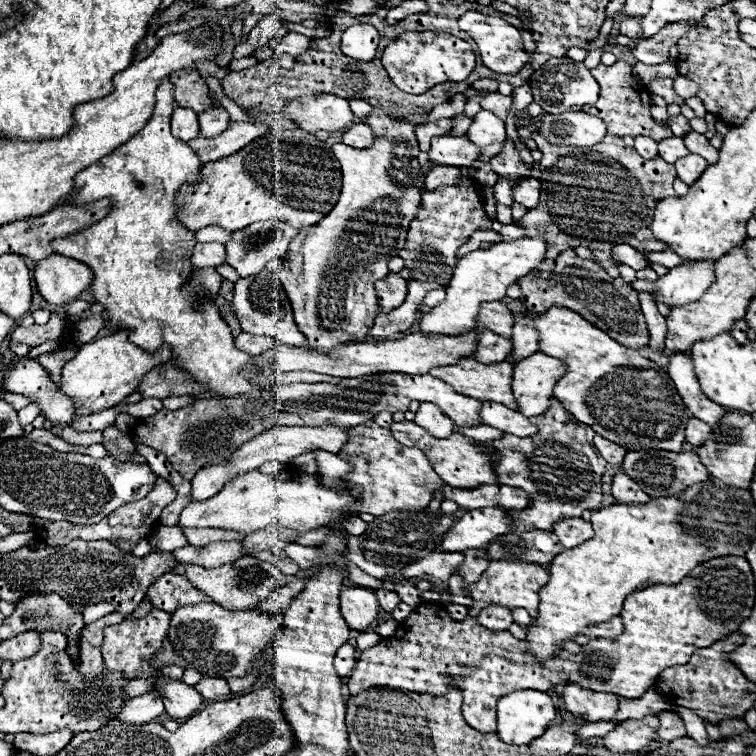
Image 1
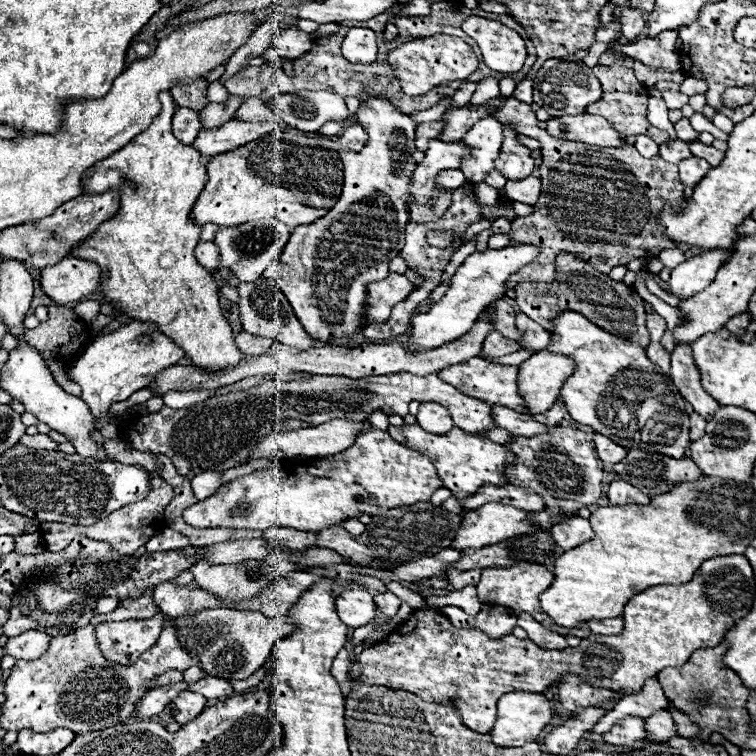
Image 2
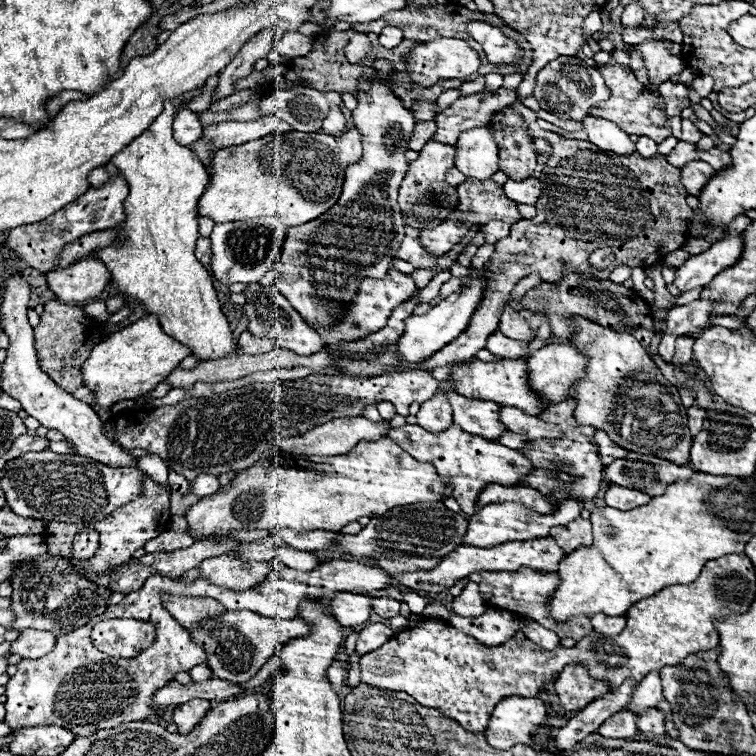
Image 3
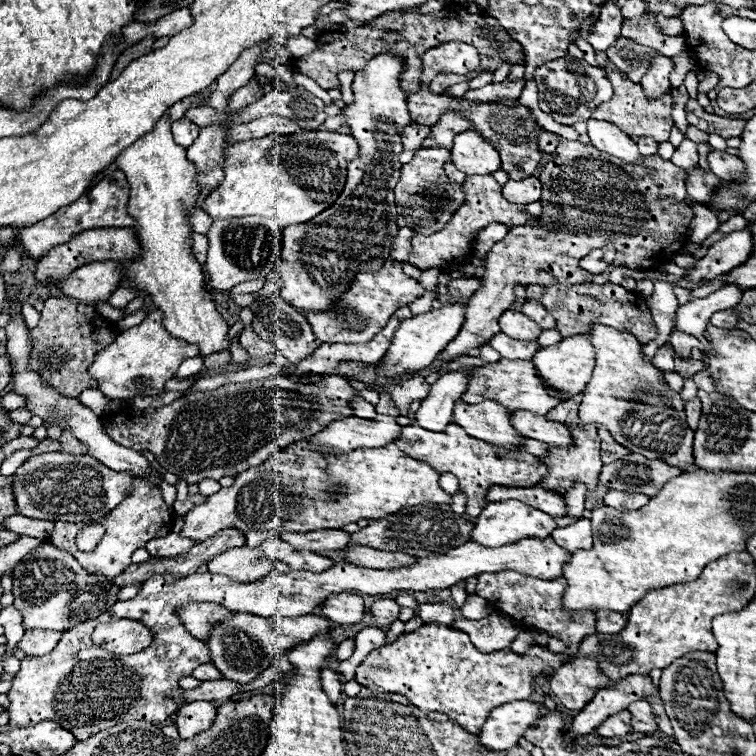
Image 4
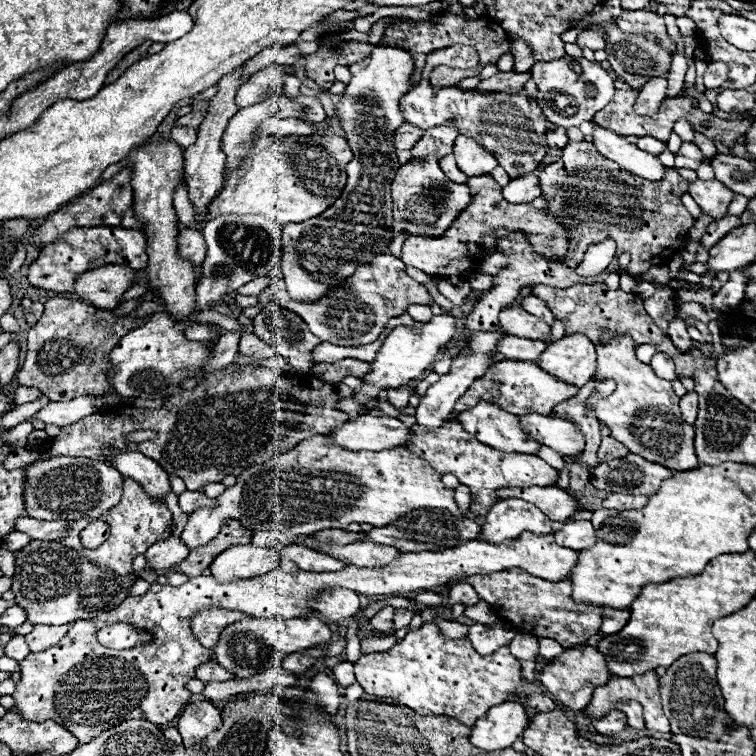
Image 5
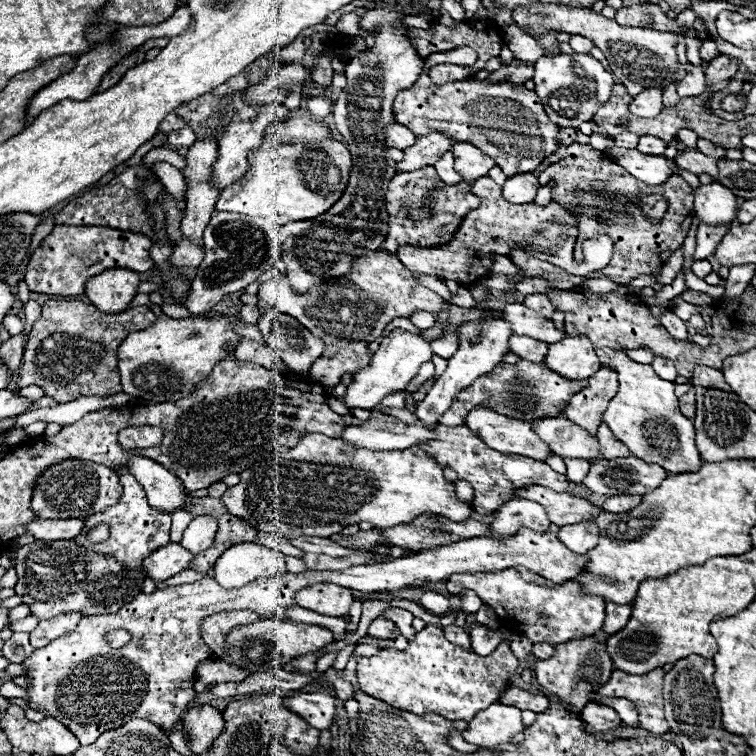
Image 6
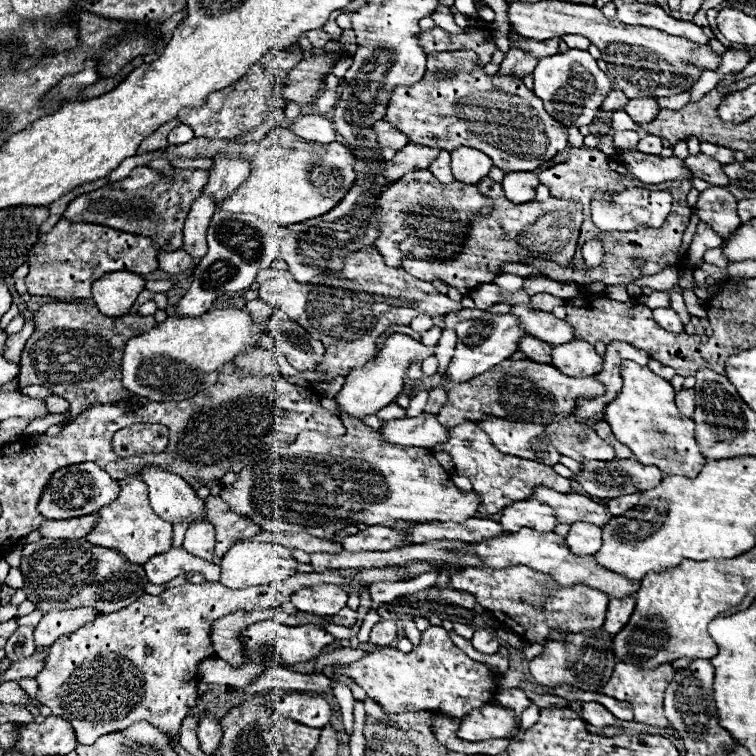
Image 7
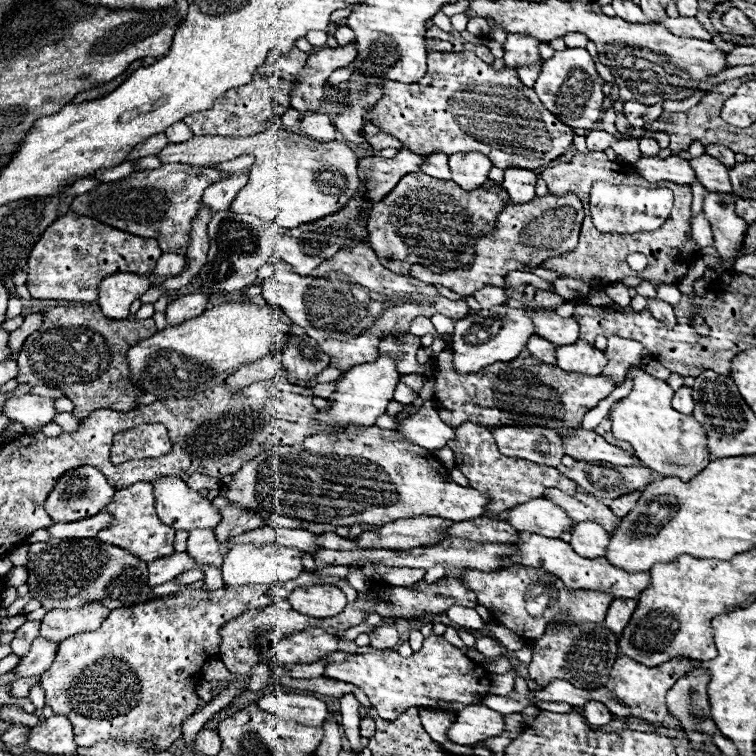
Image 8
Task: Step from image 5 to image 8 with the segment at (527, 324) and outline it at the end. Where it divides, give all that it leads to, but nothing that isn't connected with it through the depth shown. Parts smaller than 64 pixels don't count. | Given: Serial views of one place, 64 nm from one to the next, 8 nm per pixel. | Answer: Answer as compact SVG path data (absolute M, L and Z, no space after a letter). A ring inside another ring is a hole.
M524 310L532 316L536 334L554 346L564 346L564 344L574 344L578 340L578 324L572 318L562 318L552 310Z

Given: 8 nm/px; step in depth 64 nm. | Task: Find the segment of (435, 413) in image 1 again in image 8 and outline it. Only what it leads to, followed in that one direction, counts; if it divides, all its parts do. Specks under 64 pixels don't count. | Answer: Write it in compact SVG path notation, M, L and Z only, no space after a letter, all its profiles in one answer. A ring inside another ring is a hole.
M496 306L490 310L480 310L468 318L456 320L454 324L454 370L456 374L474 374L482 370L482 366L490 366L502 360L514 360L522 348L526 346L528 338L534 334L532 320L518 308L504 308Z

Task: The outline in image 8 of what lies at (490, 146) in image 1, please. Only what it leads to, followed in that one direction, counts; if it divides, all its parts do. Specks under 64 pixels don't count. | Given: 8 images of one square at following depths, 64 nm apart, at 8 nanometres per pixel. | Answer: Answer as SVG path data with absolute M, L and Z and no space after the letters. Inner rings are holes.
M458 152L450 156L452 180L464 190L474 190L488 180L492 162L482 152Z

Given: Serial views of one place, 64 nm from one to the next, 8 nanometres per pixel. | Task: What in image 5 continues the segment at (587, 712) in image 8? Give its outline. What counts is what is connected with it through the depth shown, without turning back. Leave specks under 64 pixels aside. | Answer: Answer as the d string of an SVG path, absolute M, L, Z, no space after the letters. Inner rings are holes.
M612 710L612 714L606 714L602 720L594 722L594 730L596 730L598 734L606 734L606 736L618 734L618 732L622 732L626 726L628 726L626 716L624 716L624 712L618 712L618 710Z

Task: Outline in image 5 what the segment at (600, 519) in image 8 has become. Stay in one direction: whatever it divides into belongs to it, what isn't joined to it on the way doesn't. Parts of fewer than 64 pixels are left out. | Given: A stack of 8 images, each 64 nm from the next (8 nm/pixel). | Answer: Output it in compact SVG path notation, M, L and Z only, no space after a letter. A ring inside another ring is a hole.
M532 486L532 488L500 488L496 490L496 496L506 500L506 498L520 498L526 502L532 502L548 514L552 520L566 520L574 516L582 506L578 506L570 494L562 488L556 486Z

